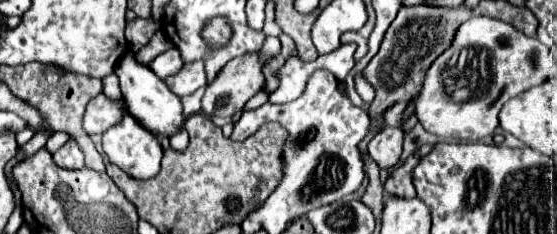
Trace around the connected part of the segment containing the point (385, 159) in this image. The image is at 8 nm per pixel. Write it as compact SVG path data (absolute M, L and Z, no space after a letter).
M413 98L411 104L407 104L407 108L405 108L405 112L403 112L403 120L401 120L399 126L385 126L385 128L369 142L367 152L369 152L369 156L379 164L379 168L391 168L391 166L395 166L395 164L399 162L399 158L401 158L401 146L403 146L403 124L409 120L409 116L413 116L415 100L419 100L419 98Z

